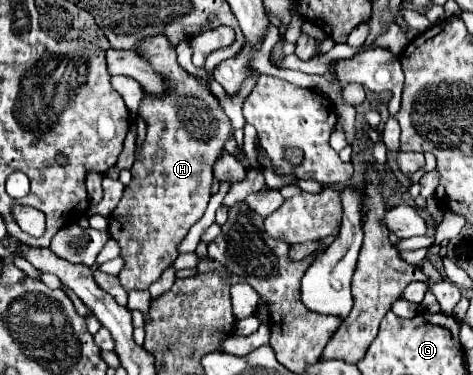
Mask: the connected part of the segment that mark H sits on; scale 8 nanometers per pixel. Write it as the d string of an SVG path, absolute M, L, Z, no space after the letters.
M163 35L145 39L139 49L157 73L171 79L175 89L165 97L147 95L143 99L139 115L149 125L147 137L131 167L131 183L109 215L109 235L121 247L123 269L117 277L125 291L149 289L177 259L179 243L207 209L213 163L225 151L223 145L231 131L231 123L217 103L217 97L203 81L179 67L169 39Z

